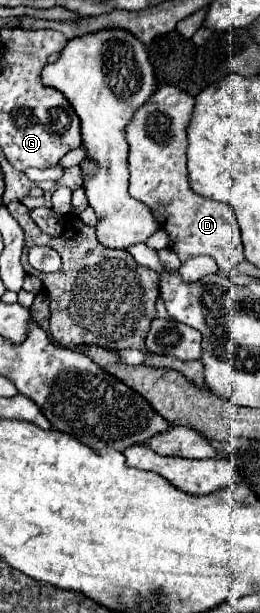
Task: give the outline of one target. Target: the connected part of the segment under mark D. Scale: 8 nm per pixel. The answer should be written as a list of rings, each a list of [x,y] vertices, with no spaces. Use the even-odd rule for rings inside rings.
[[[162,85],[148,103],[134,113],[126,135],[130,145],[130,195],[152,211],[160,229],[168,233],[172,241],[170,249],[180,257],[180,261],[208,255],[218,263],[220,273],[228,273],[244,261],[238,219],[228,205],[194,193],[188,183],[186,127],[194,105],[196,99],[192,95],[178,87]]]

